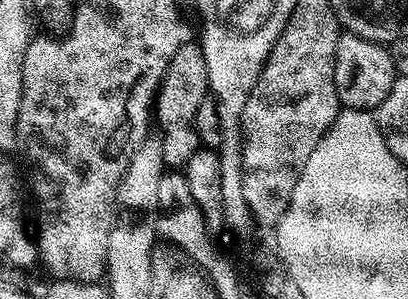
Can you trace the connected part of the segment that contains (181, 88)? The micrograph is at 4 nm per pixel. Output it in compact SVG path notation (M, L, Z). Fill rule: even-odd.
M193 43L181 45L176 51L176 55L172 55L172 63L168 63L168 71L164 71L164 79L158 88L158 95L152 102L152 117L156 122L156 129L162 132L160 140L162 143L163 166L169 167L174 171L181 170L188 163L188 159L192 159L192 155L198 152L200 142L194 130L194 120L200 103L208 100L209 91L208 67L204 63L204 55L201 48L197 44L193 45Z

